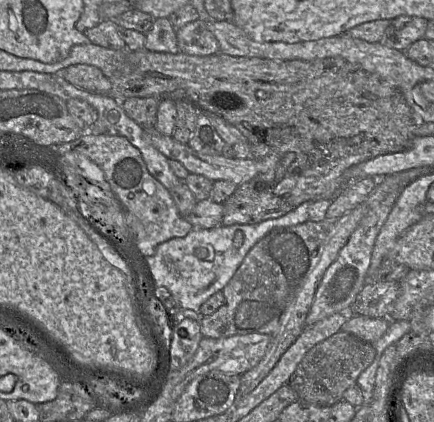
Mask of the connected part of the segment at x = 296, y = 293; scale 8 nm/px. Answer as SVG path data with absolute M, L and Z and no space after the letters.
M399 174L378 179L364 202L337 219L306 222L274 228L248 252L233 277L223 288L224 303L213 314L203 317L201 334L207 338L226 338L251 333L266 334L270 342L264 357L251 370L240 375L237 400L247 396L273 369L305 327L316 289L328 267L366 213L389 193L400 190Z

